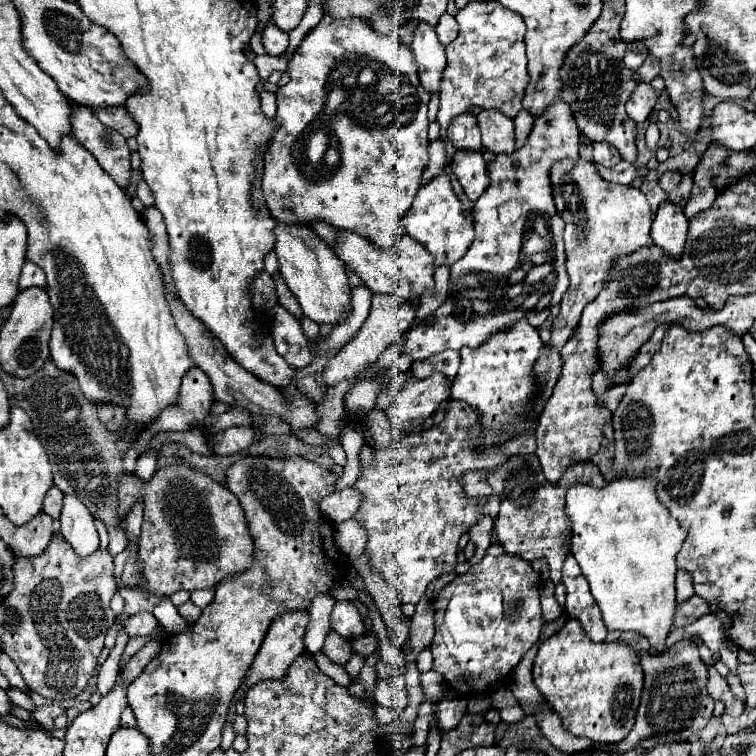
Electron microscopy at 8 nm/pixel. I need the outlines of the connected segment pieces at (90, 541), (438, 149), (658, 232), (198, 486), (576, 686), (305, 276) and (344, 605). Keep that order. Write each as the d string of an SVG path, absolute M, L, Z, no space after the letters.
M68 493L64 495L60 523L62 523L64 537L70 541L70 545L78 555L86 557L98 549L100 541L92 515L76 495L68 495Z
M442 137L428 143L428 157L430 157L430 163L424 169L422 183L428 183L432 177L440 175L444 171L444 167L446 167L446 143L444 143Z
M666 201L658 207L654 223L652 223L652 239L658 247L662 247L668 255L680 257L686 241L688 219L684 209L672 201Z
M176 459L160 467L148 481L142 481L136 473L122 473L116 495L120 519L126 519L138 501L144 503L144 523L136 557L140 565L140 587L144 593L168 597L180 589L208 589L218 585L226 575L244 571L250 565L254 545L248 533L244 511L236 495L232 495L224 485L216 483L206 473L196 471Z
M568 619L558 633L540 643L532 673L534 685L572 735L586 737L594 743L618 743L630 733L644 679L638 653L630 645L622 641L594 643L580 629L580 623Z
M276 223L276 229L272 233L276 237L274 253L278 257L280 273L288 289L298 299L304 315L314 319L316 323L334 325L336 321L340 321L342 313L348 309L346 305L348 305L348 293L350 293L344 261L340 261L340 257L318 237L314 229L308 229L308 225Z
M338 601L332 609L332 629L342 637L360 637L366 633L358 609L348 601Z

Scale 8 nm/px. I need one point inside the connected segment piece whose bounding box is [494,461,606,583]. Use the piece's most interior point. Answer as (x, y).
(538, 531)

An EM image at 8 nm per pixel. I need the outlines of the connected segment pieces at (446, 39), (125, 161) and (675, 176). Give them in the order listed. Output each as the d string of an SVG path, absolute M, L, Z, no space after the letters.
M444 13L436 25L436 33L442 45L448 45L450 41L454 41L454 37L458 35L458 23L450 13Z
M72 103L72 137L82 143L104 167L104 171L120 185L128 185L130 177L130 149L126 139L104 127L84 105Z
M666 171L666 173L660 177L658 183L660 183L660 187L662 187L664 191L672 191L672 189L680 183L680 177L682 177L682 175L680 175L678 171Z

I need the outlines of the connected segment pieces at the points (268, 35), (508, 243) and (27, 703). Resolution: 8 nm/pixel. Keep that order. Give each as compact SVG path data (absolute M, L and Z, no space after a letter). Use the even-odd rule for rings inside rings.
M270 23L262 31L262 45L268 55L282 55L288 49L288 33L276 29L276 25Z
M556 99L546 109L546 113L534 119L532 131L524 147L520 147L518 151L510 155L506 153L496 155L496 159L488 165L490 187L474 203L474 209L472 209L476 237L472 245L468 247L468 253L450 267L450 293L446 297L446 303L436 311L436 319L420 321L418 325L412 325L406 331L402 339L402 345L404 345L402 355L410 357L412 361L422 361L446 349L460 351L464 345L474 349L480 343L484 343L492 333L496 333L498 329L510 327L522 317L528 319L528 323L534 327L540 327L548 319L550 307L546 299L538 301L536 305L528 305L528 295L520 295L522 287L512 287L508 285L508 281L504 283L498 277L508 277L519 266L518 259L522 252L523 242L528 233L534 232L550 241L550 249L556 247L554 273L558 275L558 287L548 285L550 289L544 289L544 291L552 293L556 289L556 295L562 297L562 293L568 289L568 273L564 267L566 257L562 253L564 249L560 243L560 239L563 240L564 221L557 213L554 204L548 171L556 159L578 157L578 139L580 139L580 131L572 117L570 107L562 99ZM508 201L512 203L516 201L516 209L520 207L520 211L514 211L512 217L508 217L508 223L504 223L500 215L500 207ZM547 213L552 213L552 218L548 217ZM556 240L558 243L554 245ZM494 279L498 279L502 285L492 287L492 283L496 283Z
M8 687L6 693L8 693L8 699L10 699L14 705L24 707L26 711L34 711L34 709L36 709L36 705L30 701L30 697L28 697L24 691L20 691L20 689L16 689L16 687Z

